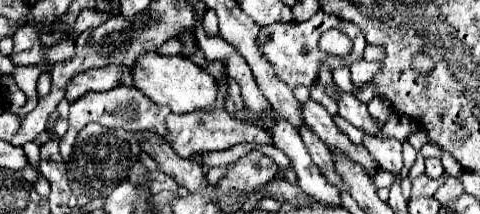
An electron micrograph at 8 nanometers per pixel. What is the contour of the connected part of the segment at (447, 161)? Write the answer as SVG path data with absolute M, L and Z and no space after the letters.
M447 152L441 156L441 162L444 171L450 176L457 177L463 171L462 166L457 162L457 160Z

